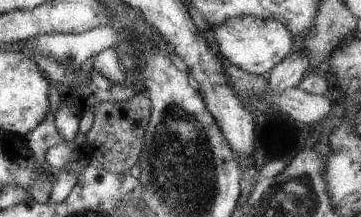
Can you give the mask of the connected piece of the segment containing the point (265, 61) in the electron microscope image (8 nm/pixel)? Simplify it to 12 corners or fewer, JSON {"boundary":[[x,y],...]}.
{"boundary":[[233,18],[215,26],[219,55],[269,73],[298,47],[277,20]]}

